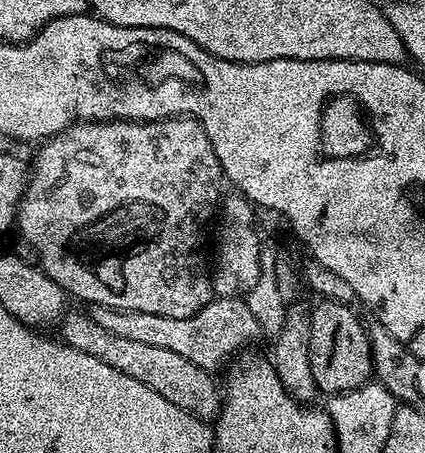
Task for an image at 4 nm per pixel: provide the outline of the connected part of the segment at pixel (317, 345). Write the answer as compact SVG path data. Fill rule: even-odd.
M334 299L318 302L317 308L312 308L309 317L309 356L311 357L311 377L315 377L318 392L326 396L342 395L344 391L359 389L364 383L370 382L373 370L373 354L369 344L369 332L366 324L352 310L350 304L337 303Z

